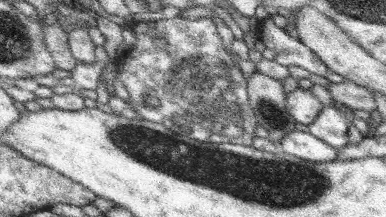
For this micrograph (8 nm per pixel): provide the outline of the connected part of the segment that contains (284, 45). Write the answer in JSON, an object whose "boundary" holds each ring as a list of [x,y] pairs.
{"boundary":[[[270,18],[260,21],[259,40],[268,50],[274,50],[274,60],[282,66],[298,66],[308,72],[325,77],[329,68],[300,39],[292,37],[284,29],[278,28]]]}

